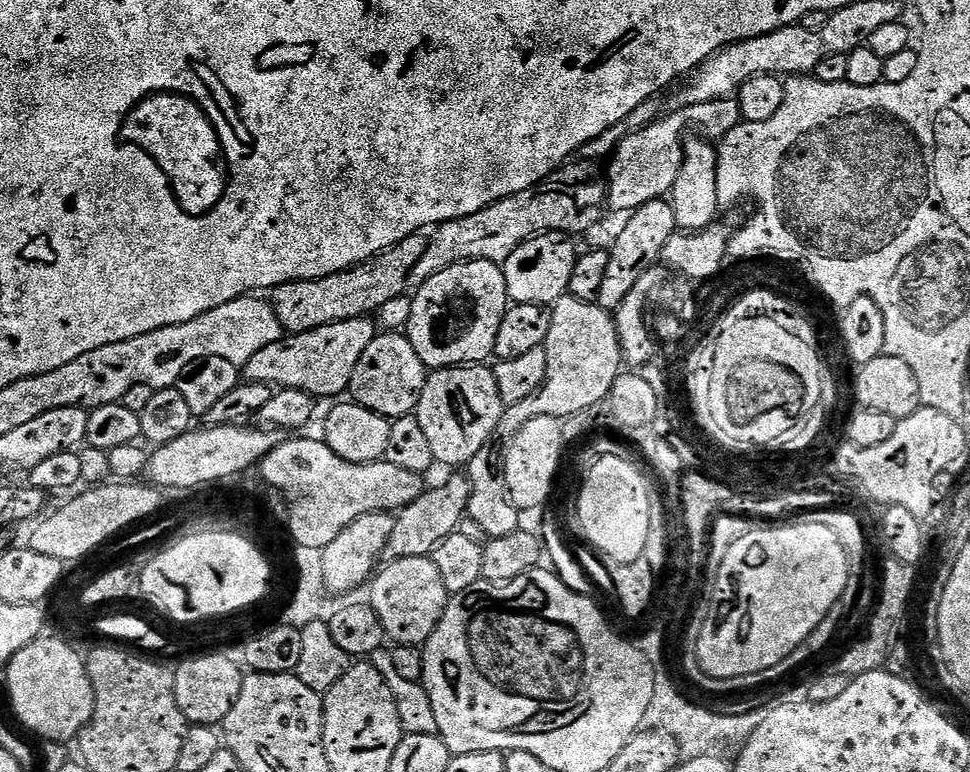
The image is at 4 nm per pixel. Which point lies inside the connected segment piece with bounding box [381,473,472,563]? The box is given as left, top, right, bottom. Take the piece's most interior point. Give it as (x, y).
(419, 528)

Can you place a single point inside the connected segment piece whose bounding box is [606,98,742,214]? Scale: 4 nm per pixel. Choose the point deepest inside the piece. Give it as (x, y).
(646, 164)

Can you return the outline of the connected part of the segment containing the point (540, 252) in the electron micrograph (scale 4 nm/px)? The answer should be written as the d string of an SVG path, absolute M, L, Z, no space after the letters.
M545 234L533 236L510 258L505 260L502 267L506 278L506 290L512 304L543 304L555 305L568 292L570 278L578 259L578 251L571 244L569 237L564 234Z

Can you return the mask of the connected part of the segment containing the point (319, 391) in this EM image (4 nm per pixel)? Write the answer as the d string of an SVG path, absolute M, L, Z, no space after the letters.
M366 316L288 334L283 340L258 350L258 354L243 365L242 372L254 382L266 382L277 389L293 388L315 398L340 396L343 392L345 395L351 389L358 361L362 354L366 354L366 346L370 346L377 335L377 321Z

